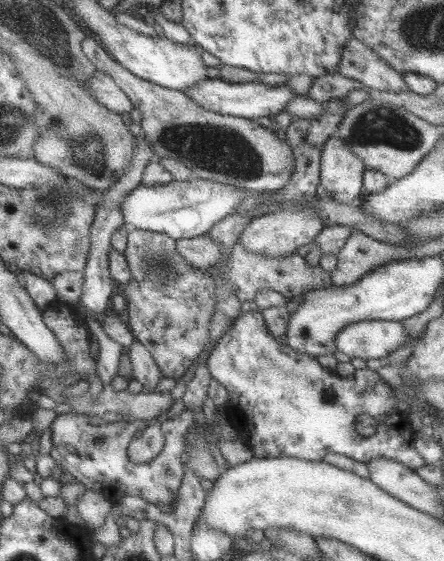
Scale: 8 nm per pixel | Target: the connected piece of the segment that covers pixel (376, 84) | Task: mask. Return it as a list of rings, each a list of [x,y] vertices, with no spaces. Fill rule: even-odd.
[[[349,39],[338,64],[338,73],[362,82],[372,90],[405,92],[408,86],[401,74],[378,58],[366,44]]]

